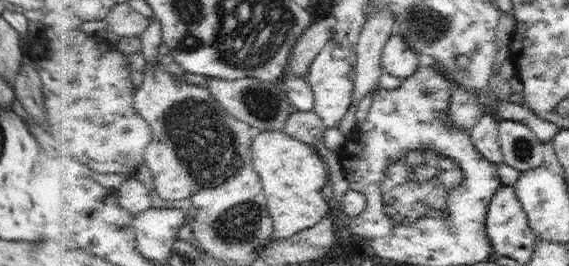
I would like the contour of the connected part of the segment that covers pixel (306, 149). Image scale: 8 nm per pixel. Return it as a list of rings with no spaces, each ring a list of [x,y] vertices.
[[[256,131],[255,136],[255,168],[265,180],[271,212],[277,220],[275,238],[293,238],[307,228],[314,227],[329,214],[331,206],[325,200],[323,190],[331,180],[331,172],[319,150],[287,131]]]

